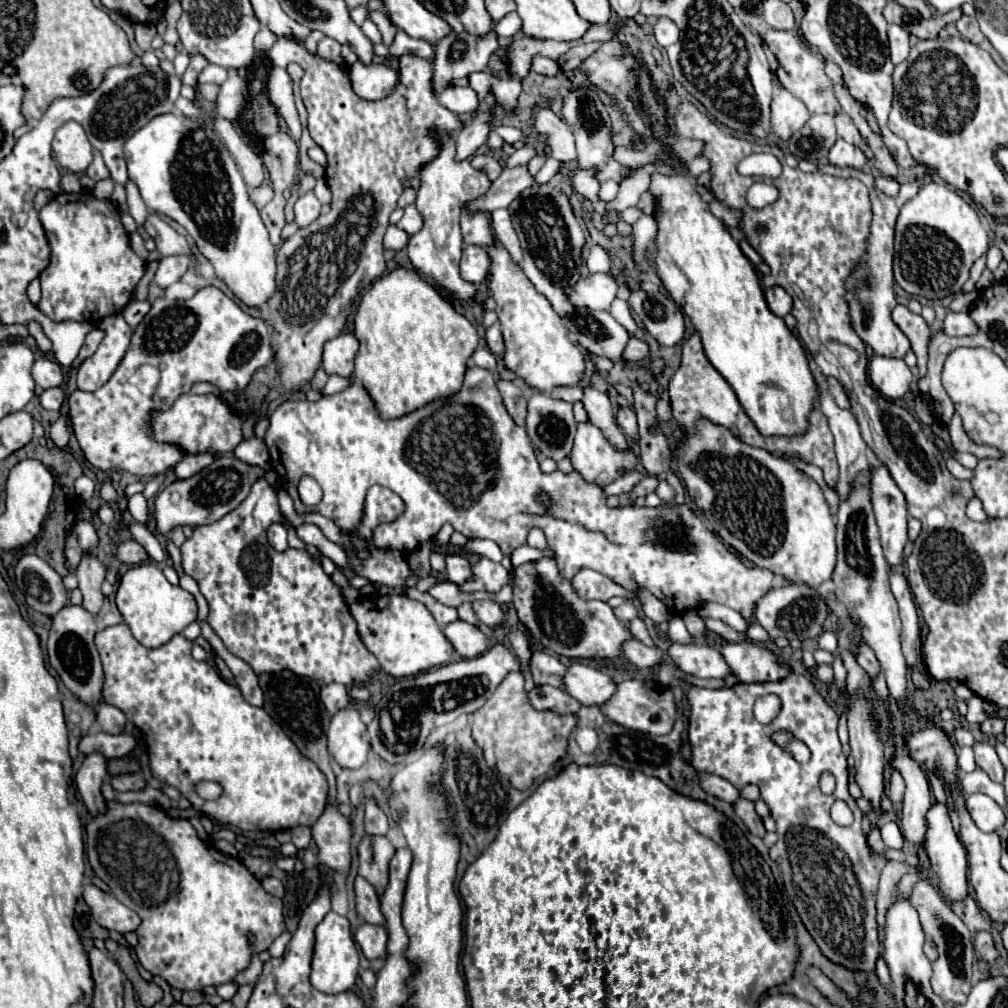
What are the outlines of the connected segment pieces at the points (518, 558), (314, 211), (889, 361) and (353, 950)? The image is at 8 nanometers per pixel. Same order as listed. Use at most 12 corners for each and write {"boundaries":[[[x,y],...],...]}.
{"boundaries":[[[522,545],[512,551],[512,565],[542,557],[540,549]],[[312,191],[294,205],[298,227],[310,225],[320,215],[320,201]],[[874,355],[870,381],[900,399],[912,373],[904,359]],[[346,917],[316,927],[310,983],[322,993],[354,987],[360,951]]]}

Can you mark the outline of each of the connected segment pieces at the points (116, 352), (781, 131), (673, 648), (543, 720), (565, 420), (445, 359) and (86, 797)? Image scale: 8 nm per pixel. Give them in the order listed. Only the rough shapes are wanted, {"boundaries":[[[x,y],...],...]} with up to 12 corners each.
{"boundaries":[[[122,313],[104,317],[106,337],[78,369],[78,389],[102,387],[132,341]],[[790,91],[772,99],[772,133],[788,141],[810,119]],[[678,645],[670,659],[688,675],[726,677],[730,667],[718,649]],[[512,671],[474,711],[488,765],[526,789],[574,715],[536,711]],[[534,393],[526,431],[542,459],[570,455],[572,403]],[[414,269],[364,291],[354,377],[380,417],[462,387],[478,335]],[[86,755],[76,787],[92,817],[106,813],[106,761]]]}

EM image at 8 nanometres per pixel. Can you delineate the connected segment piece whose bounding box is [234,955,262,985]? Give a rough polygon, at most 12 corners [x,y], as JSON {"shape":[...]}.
{"shape":[[252,957],[250,967],[238,973],[240,985],[256,985],[262,973],[262,961]]}

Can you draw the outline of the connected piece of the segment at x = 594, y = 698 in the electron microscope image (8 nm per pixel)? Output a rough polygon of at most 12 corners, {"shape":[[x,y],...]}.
{"shape":[[572,663],[566,691],[582,705],[600,707],[616,681],[600,669]]}

